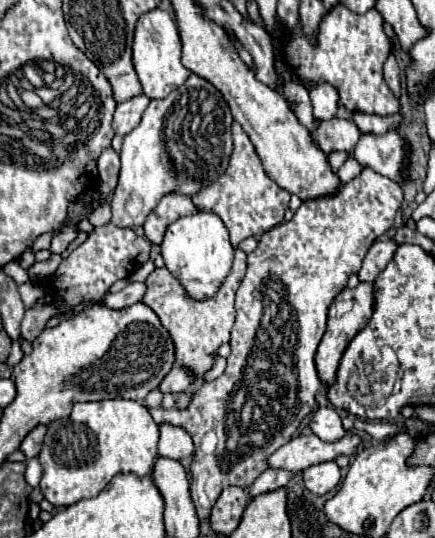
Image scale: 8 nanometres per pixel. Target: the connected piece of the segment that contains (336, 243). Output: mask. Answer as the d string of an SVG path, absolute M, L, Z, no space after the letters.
M362 169L362 173L358 177L354 177L352 181L348 183L340 183L340 187L336 189L336 193L332 195L324 195L324 197L316 197L316 199L306 199L300 209L294 213L294 217L290 221L284 221L276 227L272 227L270 231L266 231L262 235L262 239L258 241L258 247L256 251L252 251L248 255L248 271L246 271L246 277L242 279L238 291L236 291L236 323L234 323L234 329L232 329L232 339L230 339L230 347L232 347L232 353L228 355L228 367L226 371L216 379L216 381L210 381L210 383L202 383L198 385L194 391L192 391L192 403L186 411L178 411L178 409L164 409L164 407L156 407L156 409L150 409L152 413L152 419L156 423L180 423L182 427L188 429L188 433L192 435L194 439L194 461L190 465L190 471L192 471L192 483L190 483L190 495L192 495L192 503L196 507L196 513L200 517L200 521L208 519L210 517L210 511L218 499L218 495L222 493L222 489L226 487L242 487L242 489L250 489L250 485L254 483L254 479L258 479L258 475L262 475L262 471L268 469L268 463L266 459L282 445L286 445L292 435L296 433L300 421L312 411L314 407L314 397L316 397L316 391L322 387L322 381L318 377L318 371L316 371L316 363L314 363L314 357L316 357L316 349L318 349L318 343L322 341L322 335L326 331L326 315L328 315L328 307L332 303L332 299L346 287L346 281L348 281L348 275L350 273L358 273L360 271L360 265L362 265L362 259L366 257L366 251L370 249L370 245L380 237L384 235L392 223L394 223L394 215L396 211L400 209L402 205L402 189L396 181L384 177L384 175L378 175L376 171L372 169Z

